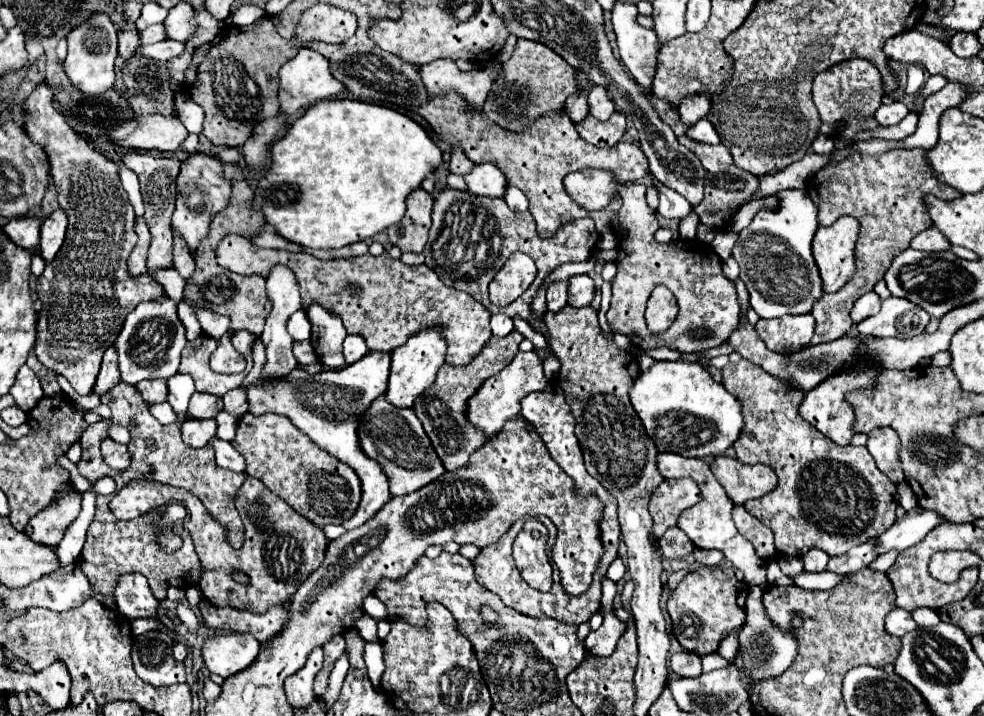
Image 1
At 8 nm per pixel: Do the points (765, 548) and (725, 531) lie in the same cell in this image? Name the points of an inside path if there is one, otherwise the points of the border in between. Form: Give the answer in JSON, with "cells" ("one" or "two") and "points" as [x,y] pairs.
{"cells":"two","points":[[735,506],[731,514],[736,529],[738,529],[742,537],[745,537],[752,543],[756,553],[767,562]]}

